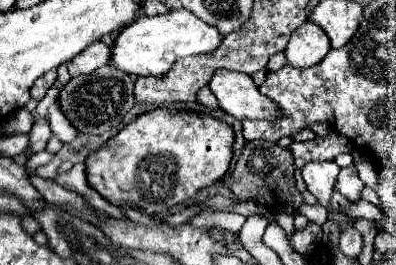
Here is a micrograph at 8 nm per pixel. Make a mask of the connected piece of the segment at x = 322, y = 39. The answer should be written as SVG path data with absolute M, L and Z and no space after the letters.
M306 20L290 38L286 46L286 58L288 64L296 68L308 68L312 64L318 64L330 50L328 36L320 26L316 26L312 20Z

